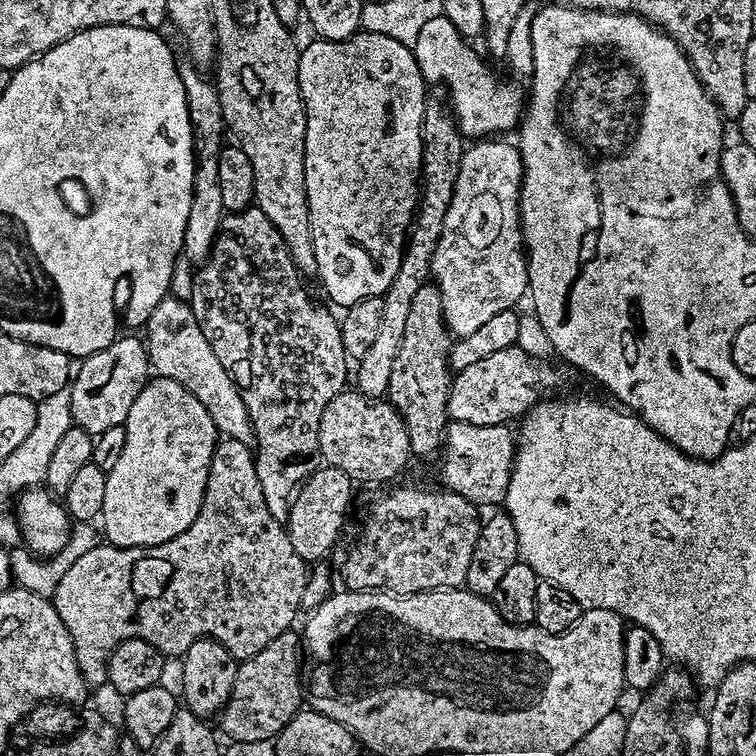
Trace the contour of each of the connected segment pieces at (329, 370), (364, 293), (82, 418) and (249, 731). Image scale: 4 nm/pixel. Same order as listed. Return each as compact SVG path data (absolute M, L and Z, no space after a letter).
M258 207L244 208L241 212L229 212L224 215L220 223L220 235L216 237L214 246L204 263L199 265L195 271L196 277L192 280L192 296L190 295L192 313L194 318L198 318L198 326L202 330L202 334L206 334L206 342L210 342L210 346L214 346L214 354L218 354L218 362L222 362L222 366L226 366L233 382L238 386L238 390L242 394L242 402L246 402L246 410L250 414L254 433L254 459L258 482L262 486L262 498L266 498L266 506L270 506L270 514L274 514L276 520L287 521L300 488L321 463L318 426L322 422L324 407L339 392L345 391L347 384L344 383L347 380L349 383L350 380L350 358L342 346L340 321L335 315L332 317L331 310L333 311L333 309L331 307L328 309L316 304L315 298L304 289L305 281L302 279L300 271L294 266L294 258L290 258L290 250L286 246L286 242L282 242L282 234L278 234L278 230L274 230L274 222L270 222L270 218L266 218L266 214L262 214L262 210Z
M359 31L349 40L313 39L313 44L303 45L298 62L298 86L304 99L306 118L306 198L310 210L310 226L314 234L314 258L316 259L316 276L324 283L324 292L333 300L333 305L340 304L346 309L354 302L362 302L362 298L383 296L384 291L394 282L394 274L398 274L398 266L404 257L404 246L410 231L410 225L416 214L418 205L418 185L422 180L424 163L424 106L426 82L418 70L416 55L411 47L402 42L394 42L394 38Z
M136 334L128 335L132 336L121 335L110 346L98 350L92 356L83 357L81 364L84 365L81 368L79 365L71 377L70 414L72 415L72 423L81 433L87 434L89 437L95 438L102 435L106 430L110 430L110 426L123 425L130 414L130 406L134 406L134 398L138 398L138 394L150 379L148 349L145 341L141 337L139 340Z
M295 631L283 632L270 646L262 646L258 654L254 654L249 660L243 661L236 669L234 686L230 698L225 702L222 711L219 713L219 731L229 737L232 742L258 742L259 740L272 740L288 725L293 716L301 711L300 696L302 700L302 640Z

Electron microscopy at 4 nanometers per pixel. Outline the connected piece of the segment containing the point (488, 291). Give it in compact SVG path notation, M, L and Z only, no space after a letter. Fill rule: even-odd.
M484 138L473 146L465 147L462 166L458 174L458 182L454 190L454 198L450 204L450 210L446 212L446 222L442 224L442 238L438 240L438 246L432 259L432 275L436 289L442 294L442 310L444 311L444 321L448 324L449 333L453 337L459 338L466 334L474 334L478 326L484 325L489 318L494 318L494 314L502 314L502 310L513 310L520 299L525 299L528 287L528 258L526 255L526 241L522 227L522 213L520 211L520 188L524 185L524 160L520 156L519 147L515 143L507 144L504 138Z

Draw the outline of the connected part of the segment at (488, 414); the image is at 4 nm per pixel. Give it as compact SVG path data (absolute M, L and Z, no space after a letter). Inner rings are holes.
M517 346L498 350L490 354L490 358L482 358L482 362L474 362L474 366L466 366L466 370L453 375L448 395L448 418L449 421L470 422L474 426L516 422L559 384L560 376L548 362L529 356L525 349Z

